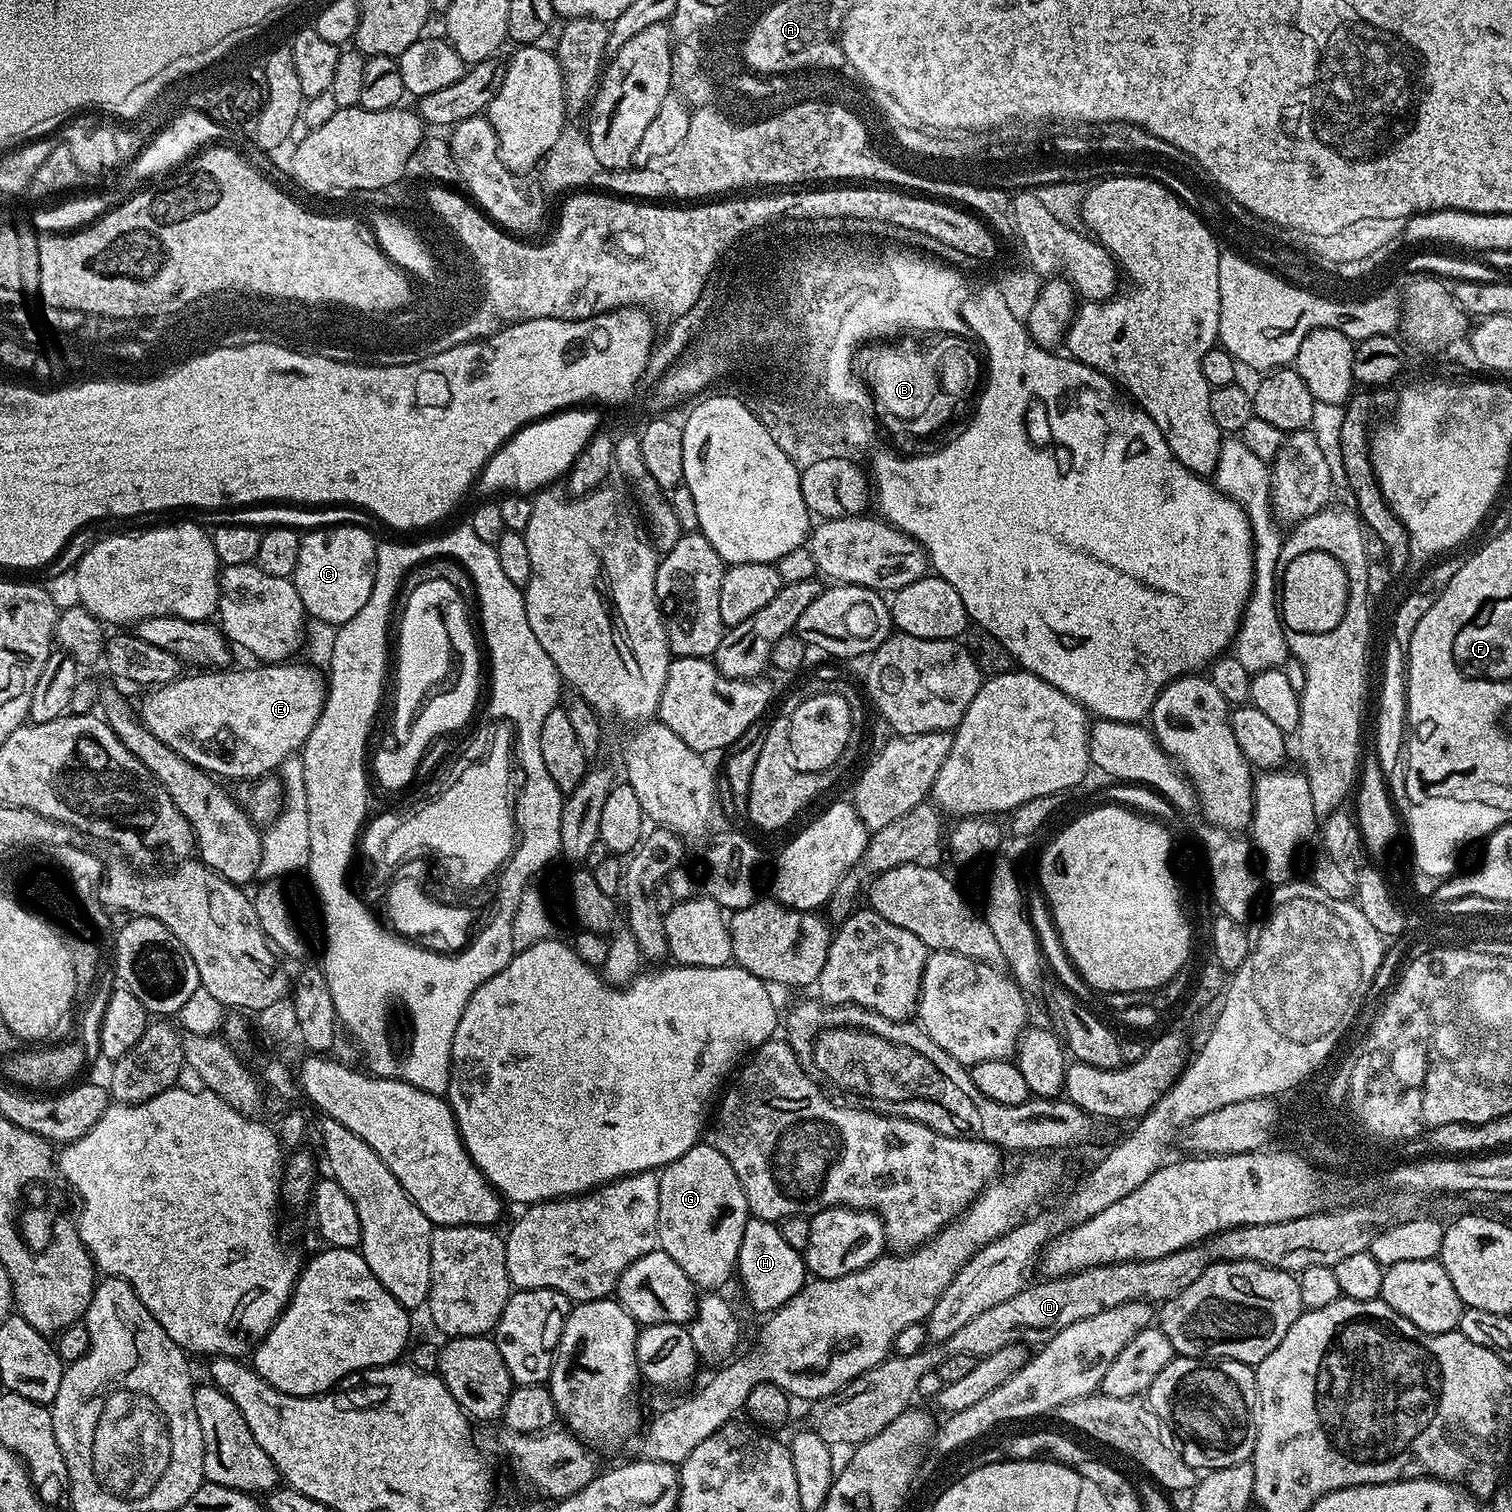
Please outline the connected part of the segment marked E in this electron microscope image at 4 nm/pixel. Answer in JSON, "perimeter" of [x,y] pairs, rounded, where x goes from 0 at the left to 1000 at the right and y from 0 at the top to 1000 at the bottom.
{"perimeter":[[[173,438],[167,440],[169,442],[159,442],[157,444],[132,443],[129,445],[130,447],[120,446],[119,449],[99,457],[101,458],[98,463],[91,466],[91,474],[104,491],[110,491],[121,503],[144,515],[151,513],[153,516],[169,517],[185,509],[190,500],[196,500],[200,495],[214,469],[215,450],[205,442],[195,439]]]}

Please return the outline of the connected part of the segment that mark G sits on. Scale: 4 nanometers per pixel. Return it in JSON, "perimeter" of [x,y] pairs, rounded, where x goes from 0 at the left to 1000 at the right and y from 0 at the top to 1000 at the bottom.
{"perimeter":[[[464,755],[456,761],[454,761],[454,763],[451,763],[451,766],[448,766],[446,769],[443,769],[440,772],[436,773],[435,777],[437,784],[435,784],[435,816],[434,819],[436,827],[443,829],[443,832],[446,832],[446,835],[448,835],[448,837],[451,837],[451,840],[454,840],[454,845],[456,845],[461,853],[478,853],[478,849],[483,844],[485,846],[488,827],[491,824],[491,813],[493,813],[493,808],[496,806],[493,790],[491,787],[491,782],[488,782],[488,776],[485,776],[485,771],[483,771],[483,769],[480,769],[480,763],[478,763],[470,755]]]}

